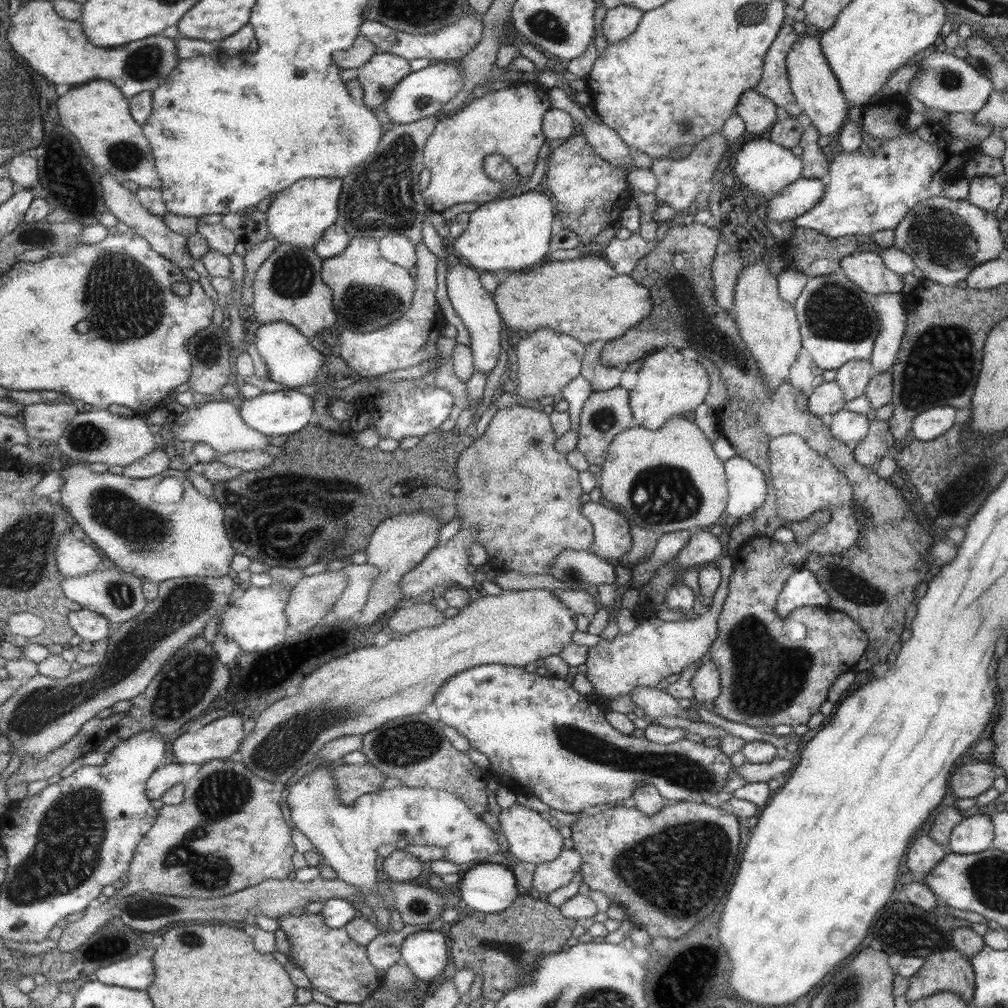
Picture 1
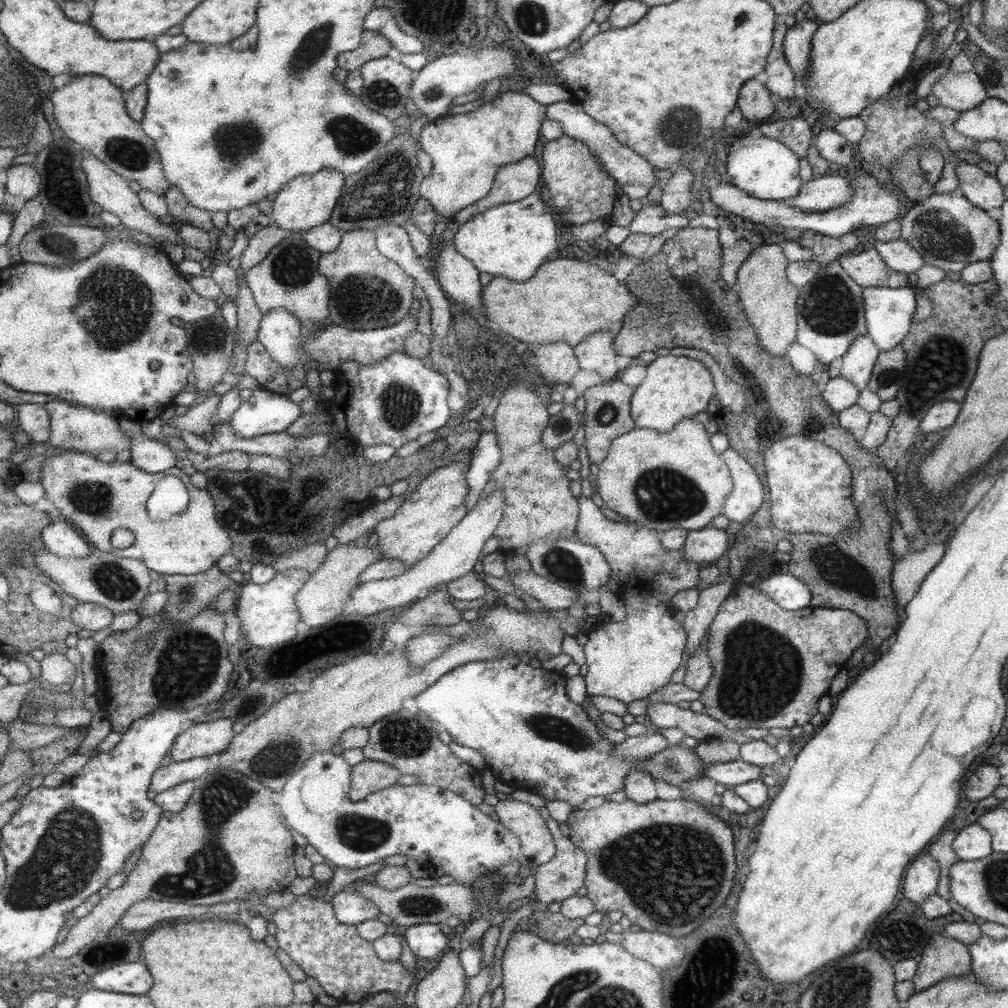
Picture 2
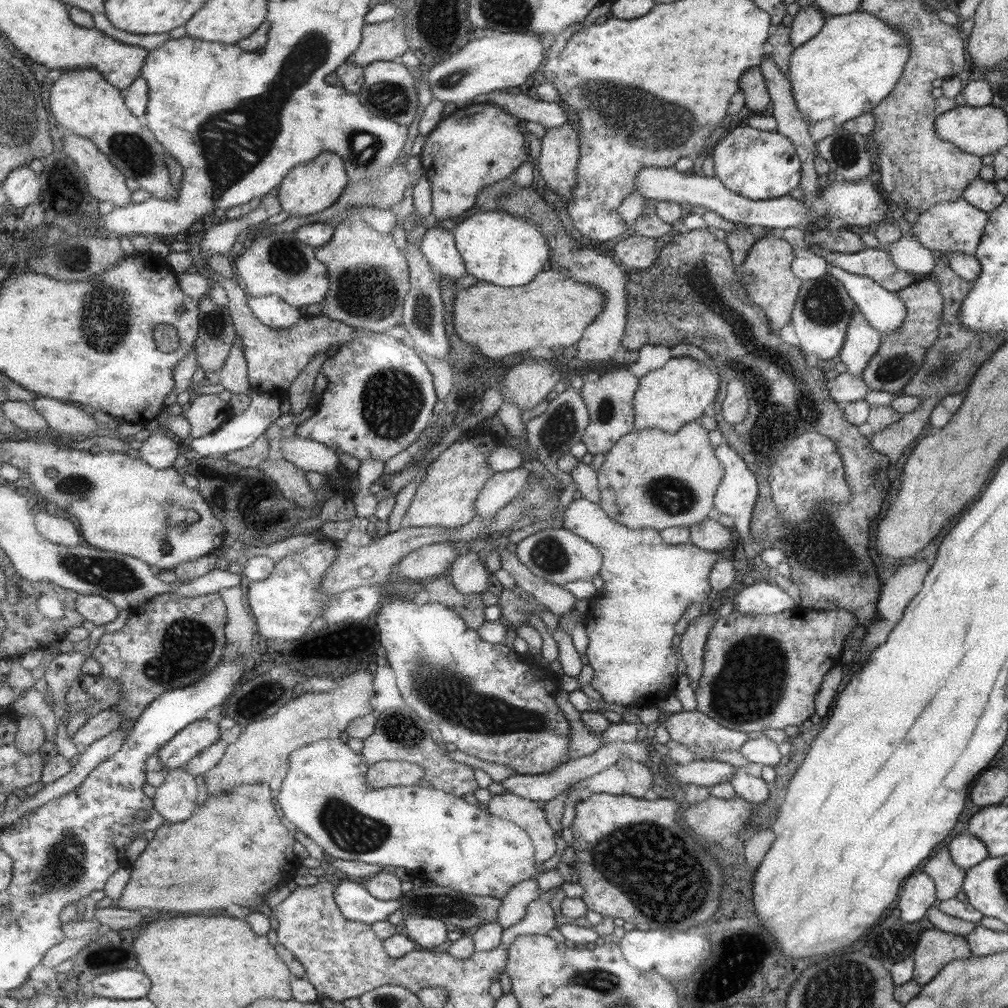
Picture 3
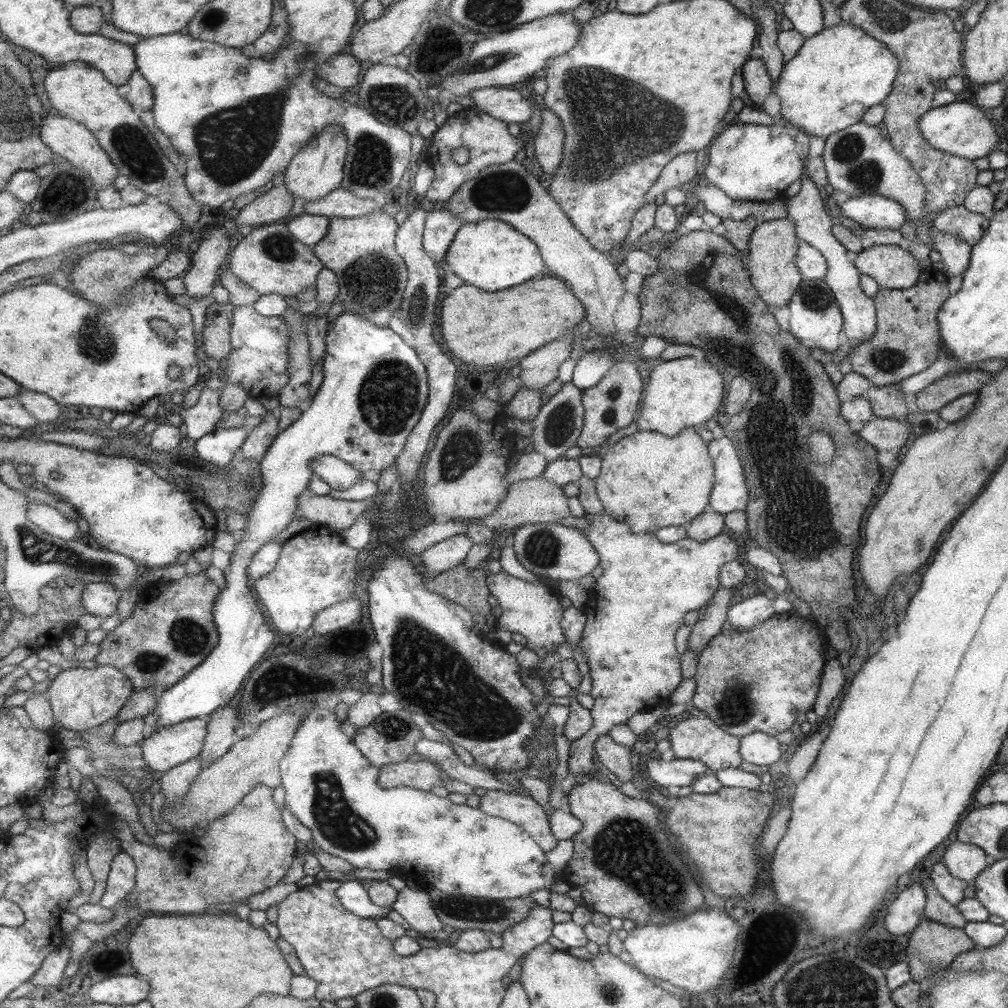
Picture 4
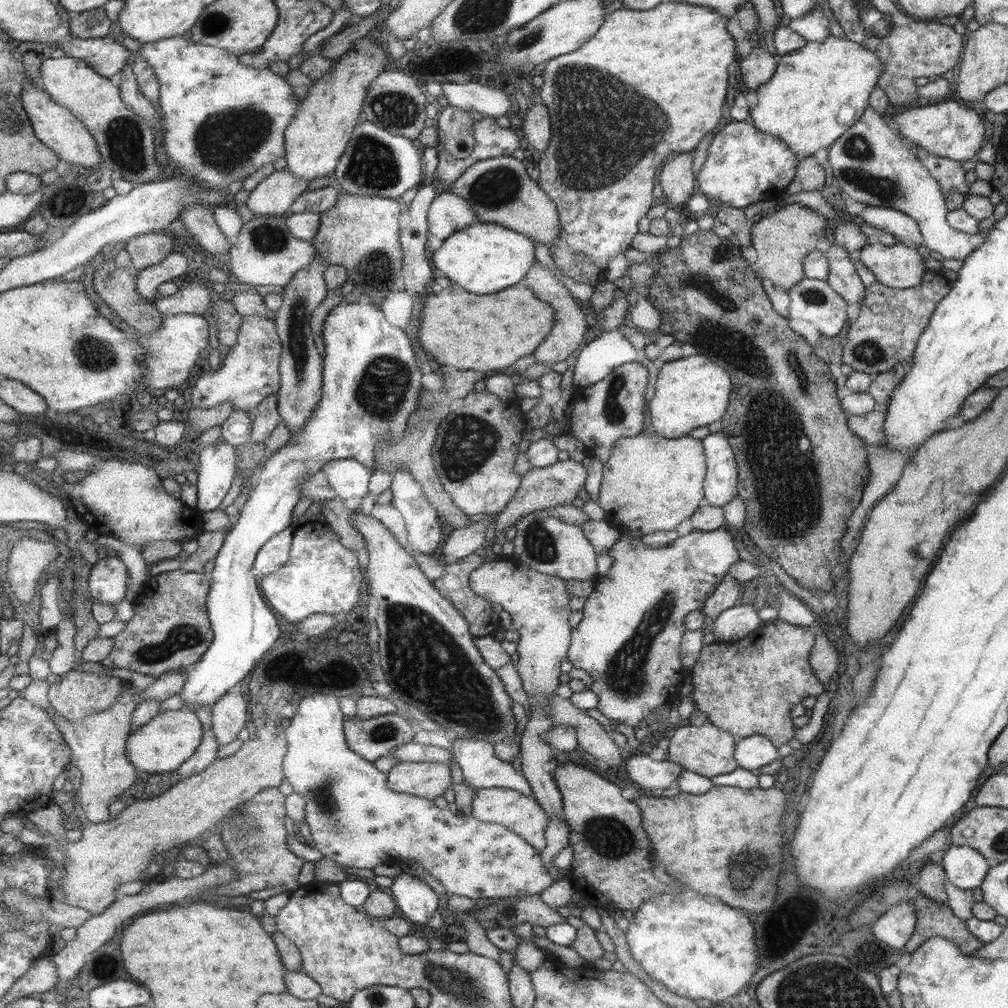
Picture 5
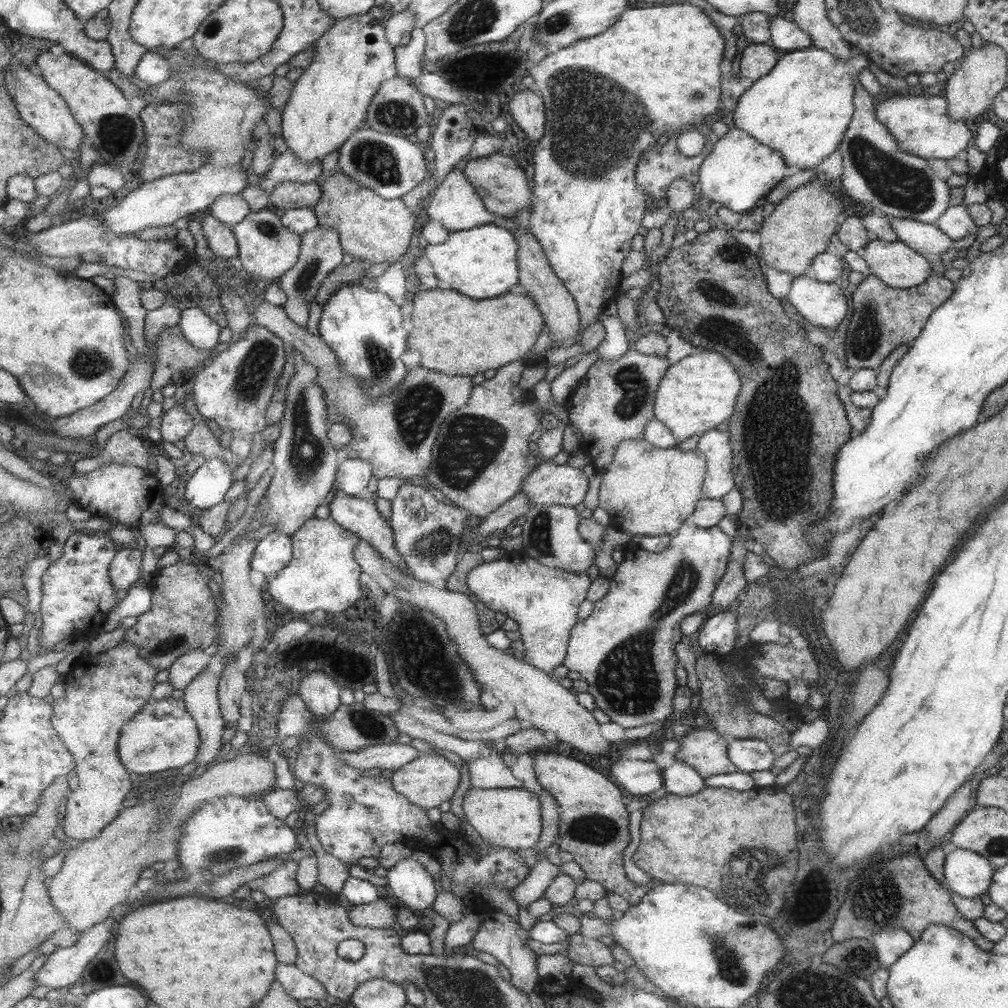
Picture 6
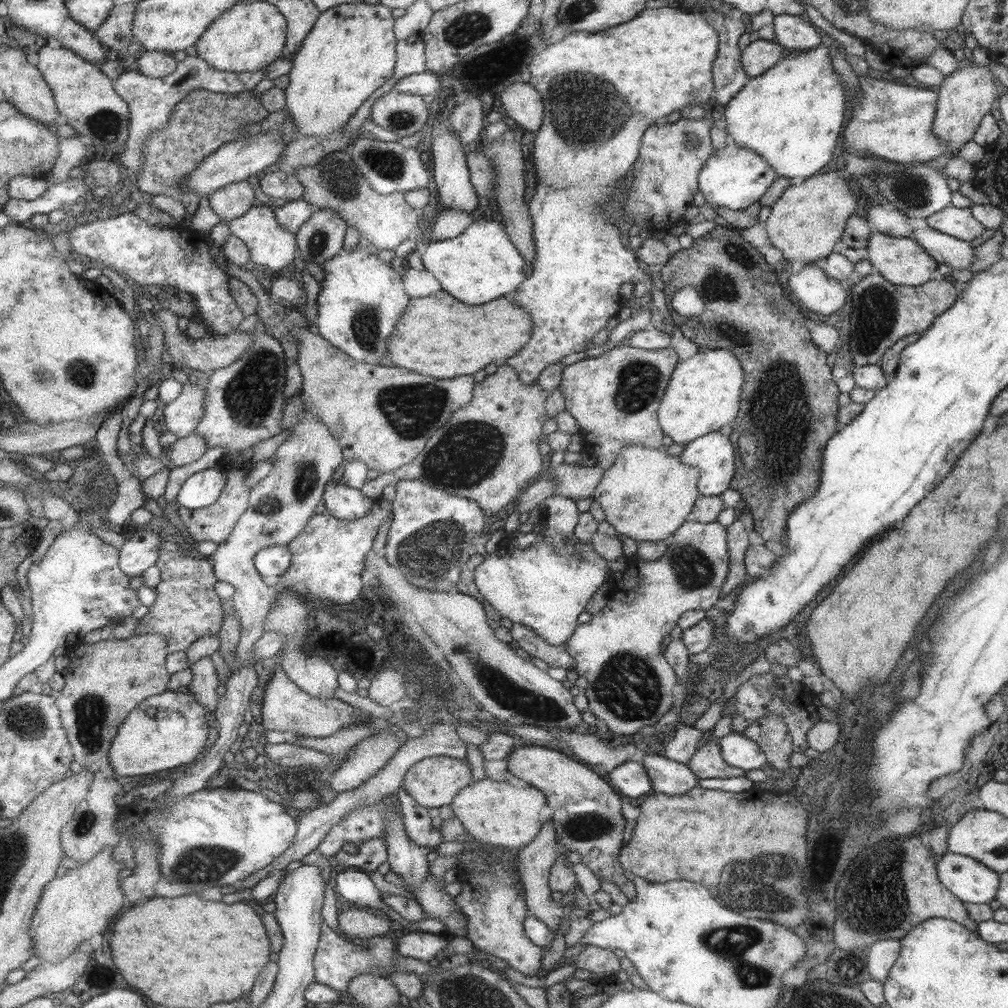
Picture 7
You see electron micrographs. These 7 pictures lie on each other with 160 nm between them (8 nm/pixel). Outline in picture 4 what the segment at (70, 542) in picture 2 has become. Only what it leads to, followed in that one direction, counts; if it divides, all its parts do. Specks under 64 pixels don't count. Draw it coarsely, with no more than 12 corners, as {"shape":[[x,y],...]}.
{"shape":[[31,499],[29,519],[53,536],[73,541],[76,521]]}

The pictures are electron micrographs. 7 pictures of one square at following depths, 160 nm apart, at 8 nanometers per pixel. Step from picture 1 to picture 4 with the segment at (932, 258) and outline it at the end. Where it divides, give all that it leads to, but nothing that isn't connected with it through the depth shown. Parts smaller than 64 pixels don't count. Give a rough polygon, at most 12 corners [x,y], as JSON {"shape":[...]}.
{"shape":[[963,205],[943,209],[929,230],[973,246],[988,228],[988,216]]}

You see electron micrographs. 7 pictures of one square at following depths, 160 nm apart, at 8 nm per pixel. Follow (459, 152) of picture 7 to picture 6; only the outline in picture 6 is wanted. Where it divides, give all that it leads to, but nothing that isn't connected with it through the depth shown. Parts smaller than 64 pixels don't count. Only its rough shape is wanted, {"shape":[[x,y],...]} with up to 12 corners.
{"shape":[[454,167],[433,192],[430,220],[453,231],[511,218],[489,212],[464,169]]}

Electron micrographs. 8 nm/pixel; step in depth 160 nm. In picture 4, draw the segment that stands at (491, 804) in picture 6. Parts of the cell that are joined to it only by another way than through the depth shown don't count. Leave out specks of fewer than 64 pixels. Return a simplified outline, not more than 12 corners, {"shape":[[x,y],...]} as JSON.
{"shape":[[487,791],[481,811],[521,825],[546,853],[557,846],[547,808]]}

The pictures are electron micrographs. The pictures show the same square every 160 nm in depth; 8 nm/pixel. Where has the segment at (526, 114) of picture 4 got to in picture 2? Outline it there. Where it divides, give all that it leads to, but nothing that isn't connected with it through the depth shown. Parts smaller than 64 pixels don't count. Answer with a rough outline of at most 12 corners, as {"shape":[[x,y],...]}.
{"shape":[[576,102],[547,105],[546,119],[599,157],[619,185],[653,188],[654,168]]}

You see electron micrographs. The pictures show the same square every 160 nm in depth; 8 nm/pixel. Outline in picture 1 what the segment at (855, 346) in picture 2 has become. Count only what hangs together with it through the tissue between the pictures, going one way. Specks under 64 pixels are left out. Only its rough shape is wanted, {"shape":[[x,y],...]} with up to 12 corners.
{"shape":[[850,360],[834,381],[846,401],[864,395],[874,375],[870,360]]}

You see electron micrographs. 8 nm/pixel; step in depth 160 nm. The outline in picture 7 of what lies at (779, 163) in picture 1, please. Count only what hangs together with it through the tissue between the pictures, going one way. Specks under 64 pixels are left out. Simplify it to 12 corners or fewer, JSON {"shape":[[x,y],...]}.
{"shape":[[729,137],[701,167],[699,190],[720,210],[758,202],[776,172]]}

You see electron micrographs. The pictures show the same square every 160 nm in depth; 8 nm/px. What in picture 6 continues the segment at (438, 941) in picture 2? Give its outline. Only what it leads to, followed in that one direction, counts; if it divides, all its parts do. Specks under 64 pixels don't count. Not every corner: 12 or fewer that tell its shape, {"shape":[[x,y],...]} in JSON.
{"shape":[[403,857],[385,878],[397,903],[415,913],[438,895],[430,870]]}

